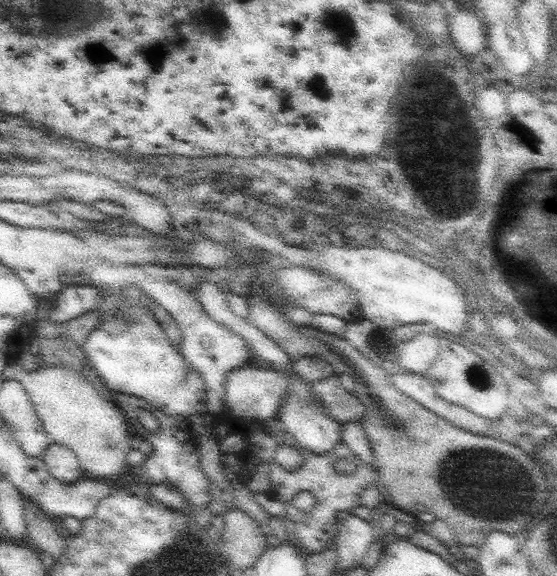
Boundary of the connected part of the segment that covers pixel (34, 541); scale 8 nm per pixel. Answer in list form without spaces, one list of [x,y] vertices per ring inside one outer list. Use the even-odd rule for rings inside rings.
[[[23,499],[23,509],[25,509],[25,523],[27,523],[27,543],[31,549],[37,549],[39,553],[47,553],[53,559],[59,559],[65,555],[67,549],[67,539],[63,539],[57,533],[57,521],[47,517],[43,511],[37,509],[37,505],[27,503]]]

